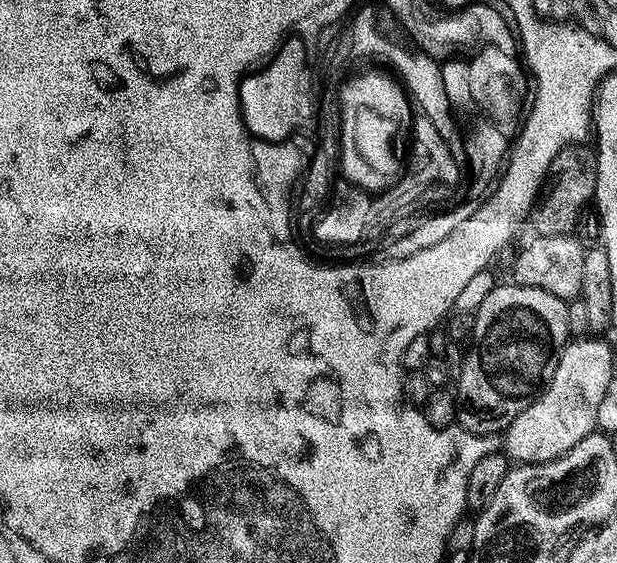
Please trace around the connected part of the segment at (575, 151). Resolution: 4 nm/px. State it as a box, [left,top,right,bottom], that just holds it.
[528,144,598,236]

